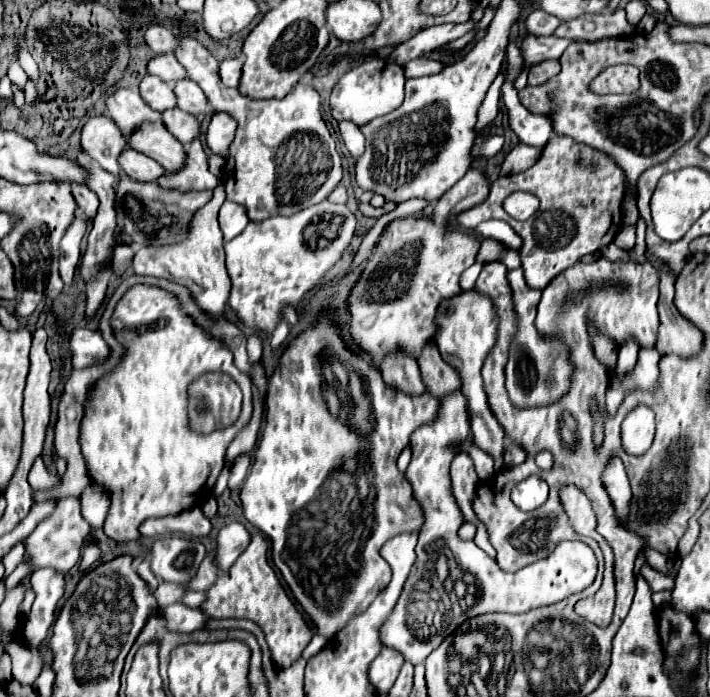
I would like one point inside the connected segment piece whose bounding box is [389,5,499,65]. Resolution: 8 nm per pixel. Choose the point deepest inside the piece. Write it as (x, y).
(438, 35)

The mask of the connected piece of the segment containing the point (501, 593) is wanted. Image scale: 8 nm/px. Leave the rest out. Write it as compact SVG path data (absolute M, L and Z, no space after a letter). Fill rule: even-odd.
M461 391L439 397L439 415L435 415L435 423L417 427L411 433L409 445L413 455L405 477L413 487L415 501L423 507L425 521L419 529L419 543L415 549L417 561L401 591L395 611L391 611L387 623L383 623L383 631L379 631L379 639L383 639L385 647L403 653L403 657L413 665L423 663L425 657L469 617L493 611L527 613L537 607L553 605L587 589L597 575L597 559L591 547L581 541L561 541L549 557L539 559L517 573L505 573L499 569L495 559L487 557L473 541L461 541L457 537L461 513L451 495L449 463L455 457L451 445L467 437L469 421ZM451 559L455 559L455 563L447 565L445 571L445 563L439 561ZM453 565L457 567L455 571L451 571Z

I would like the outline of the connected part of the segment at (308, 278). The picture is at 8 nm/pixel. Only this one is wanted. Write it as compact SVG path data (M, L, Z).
M317 203L315 207L307 207L305 211L297 211L291 217L271 217L265 221L249 221L245 231L237 235L235 239L225 243L225 255L227 255L227 271L233 283L229 305L237 311L237 317L249 325L255 331L267 331L271 335L273 327L281 319L279 311L285 303L297 305L303 295L315 287L319 287L325 281L325 273L333 263L341 257L349 241L355 233L355 215L339 203Z

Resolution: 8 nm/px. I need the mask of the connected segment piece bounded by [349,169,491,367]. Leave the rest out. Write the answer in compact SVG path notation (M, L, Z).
M469 169L463 179L459 179L459 183L437 201L433 219L415 215L407 217L407 239L403 237L403 219L395 219L385 227L377 249L365 263L361 279L349 297L351 337L363 351L373 355L375 367L379 367L385 353L393 347L403 347L419 357L423 345L429 343L435 333L435 309L443 299L461 293L459 277L475 263L481 238L469 231L447 231L445 223L483 203L489 195L489 187L491 183L483 169Z

